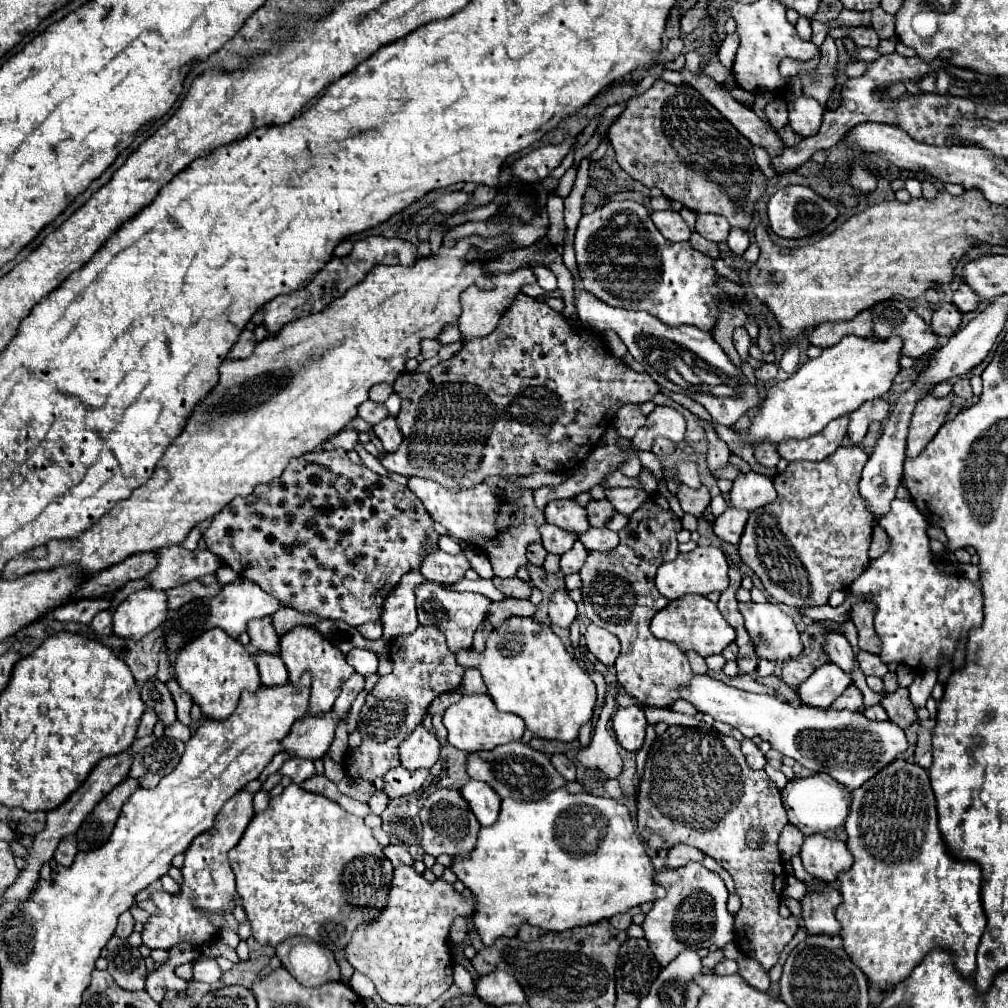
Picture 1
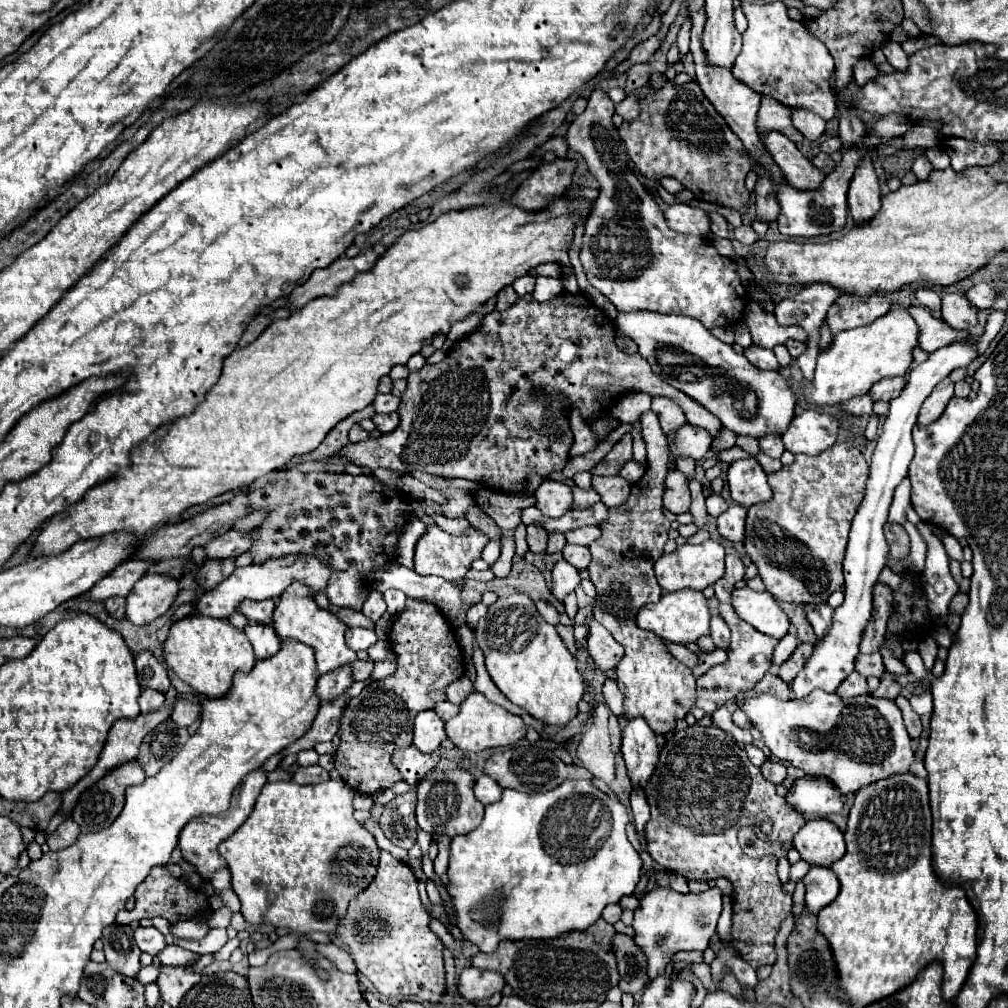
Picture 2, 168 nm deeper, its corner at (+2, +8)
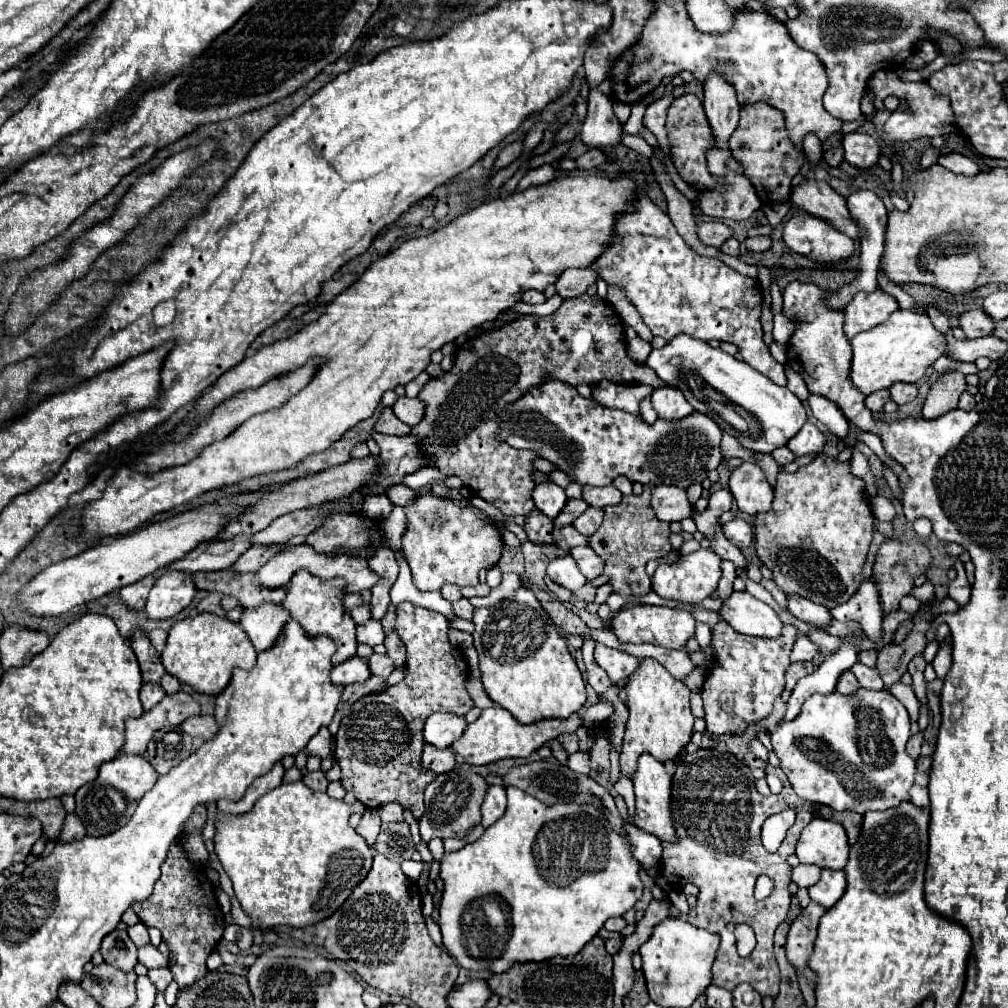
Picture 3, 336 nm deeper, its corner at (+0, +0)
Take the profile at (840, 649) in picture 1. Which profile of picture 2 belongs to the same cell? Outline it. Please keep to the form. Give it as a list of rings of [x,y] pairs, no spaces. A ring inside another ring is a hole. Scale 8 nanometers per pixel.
[[[823,603],[823,605],[805,605],[803,609],[805,609],[807,621],[809,621],[811,627],[815,629],[817,639],[821,639],[821,637],[827,633],[829,625],[831,625],[833,609],[831,609],[827,603]]]

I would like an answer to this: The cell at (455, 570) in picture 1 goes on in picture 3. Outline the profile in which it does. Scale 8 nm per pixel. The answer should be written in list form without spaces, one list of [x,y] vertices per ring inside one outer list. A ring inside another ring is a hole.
[[[425,493],[417,495],[415,503],[405,507],[405,511],[407,531],[403,535],[403,553],[419,591],[439,591],[445,583],[457,583],[459,587],[477,585],[479,569],[499,561],[503,549],[499,531],[479,517],[469,503],[459,507],[449,499]]]

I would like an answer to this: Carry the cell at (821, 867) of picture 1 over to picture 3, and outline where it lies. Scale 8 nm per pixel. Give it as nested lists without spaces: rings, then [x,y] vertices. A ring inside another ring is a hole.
[[[815,817],[801,833],[795,853],[805,865],[809,863],[821,869],[843,869],[849,855],[845,829],[835,821]]]

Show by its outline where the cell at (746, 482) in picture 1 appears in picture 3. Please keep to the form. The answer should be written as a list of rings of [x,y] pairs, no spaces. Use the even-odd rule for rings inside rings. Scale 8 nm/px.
[[[745,461],[741,467],[737,467],[729,477],[729,489],[739,511],[747,515],[759,515],[771,509],[773,489],[757,463]]]

